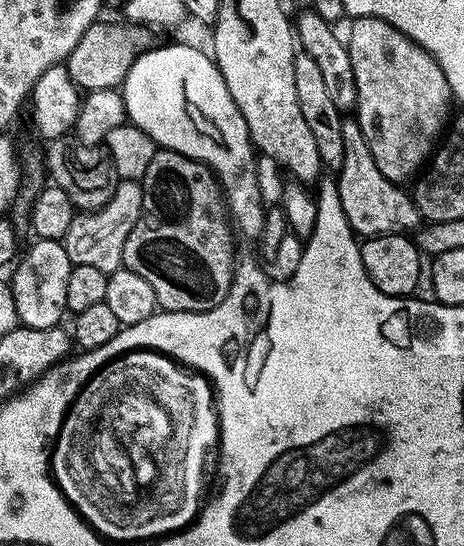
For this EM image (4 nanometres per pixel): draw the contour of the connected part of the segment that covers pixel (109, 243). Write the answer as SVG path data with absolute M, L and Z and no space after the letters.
M124 178L119 183L116 189L111 189L112 197L101 208L96 208L93 212L80 210L75 213L70 228L62 239L66 254L73 265L96 266L107 274L122 267L126 238L130 238L130 230L134 230L140 211L144 208L144 189L134 180Z

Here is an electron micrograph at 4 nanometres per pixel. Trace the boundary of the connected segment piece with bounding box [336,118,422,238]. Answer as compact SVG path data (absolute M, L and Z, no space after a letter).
M354 118L342 119L342 142L346 146L346 154L342 158L342 170L338 173L336 189L342 202L344 217L348 220L352 231L361 237L384 236L387 232L407 233L407 228L415 229L416 222L421 221L420 211L416 209L415 199L403 191L401 185L388 180L378 170L378 162L374 154L370 154L370 146L360 129L360 123Z

